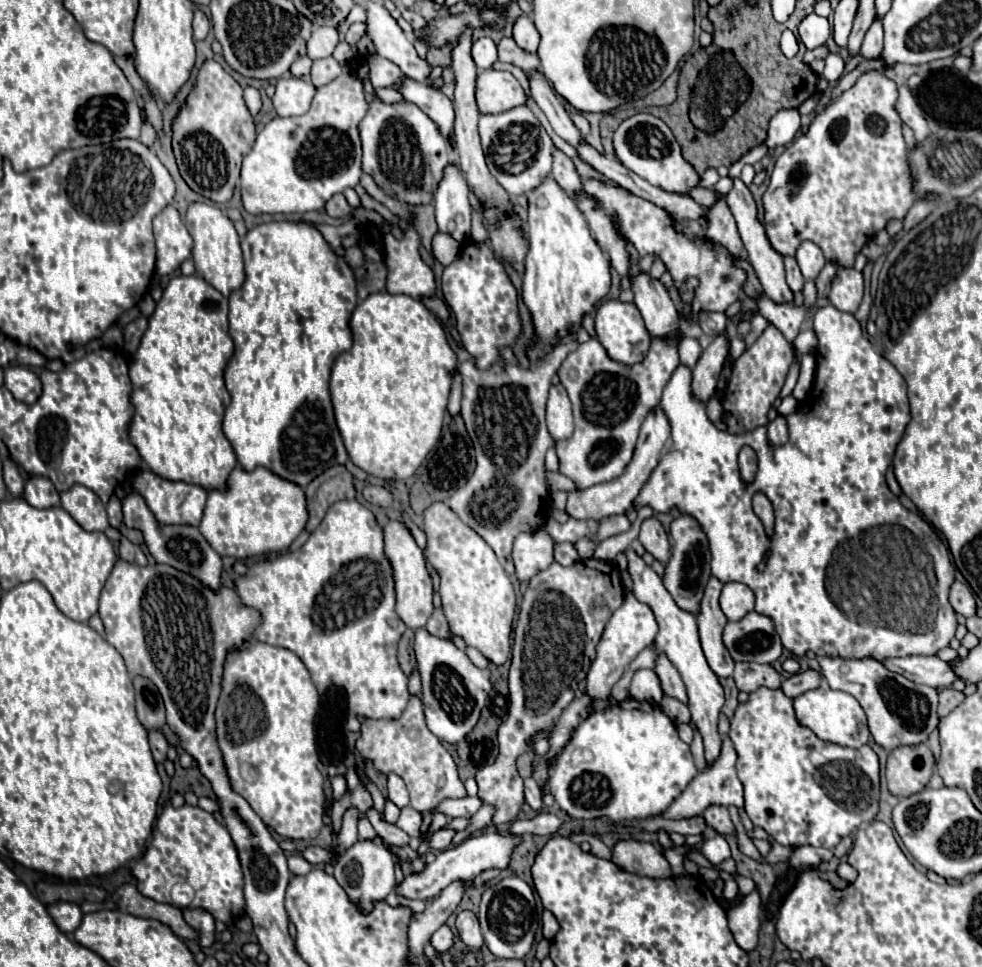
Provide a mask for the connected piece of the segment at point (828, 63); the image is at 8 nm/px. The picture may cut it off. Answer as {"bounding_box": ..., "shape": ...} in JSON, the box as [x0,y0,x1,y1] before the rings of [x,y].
{"bounding_box":[820,53,844,83],"shape":[[[838,53],[828,55],[824,61],[824,71],[820,73],[820,77],[824,77],[826,81],[832,83],[832,81],[838,81],[842,77],[842,73],[844,73],[844,59]]]}

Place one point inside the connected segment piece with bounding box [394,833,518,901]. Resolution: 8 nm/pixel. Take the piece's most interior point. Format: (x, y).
(463, 861)

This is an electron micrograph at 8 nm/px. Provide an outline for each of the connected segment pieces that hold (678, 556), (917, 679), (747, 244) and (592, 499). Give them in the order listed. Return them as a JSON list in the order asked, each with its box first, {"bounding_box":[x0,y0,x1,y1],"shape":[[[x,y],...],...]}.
[{"bounding_box":[664,515,710,613],"shape":[[[680,515],[676,521],[672,521],[672,557],[666,565],[666,577],[664,577],[664,585],[666,589],[672,593],[674,601],[690,611],[696,613],[700,607],[700,599],[704,595],[704,587],[706,581],[710,579],[710,551],[708,551],[708,541],[706,535],[702,533],[700,525],[688,517],[688,515]]]},{"bounding_box":[884,657,958,687],"shape":[[[906,657],[906,659],[888,659],[884,663],[890,671],[904,675],[906,679],[914,683],[924,683],[930,687],[950,687],[958,681],[954,677],[954,669],[950,669],[948,661],[942,661],[940,657]]]},{"bounding_box":[726,179,792,303],"shape":[[[734,179],[734,187],[730,189],[730,193],[726,195],[726,205],[730,207],[734,219],[736,219],[736,225],[738,225],[738,233],[744,241],[744,249],[748,251],[748,259],[764,287],[764,293],[776,301],[776,303],[786,303],[786,301],[792,301],[792,291],[790,287],[786,285],[786,277],[784,277],[784,263],[782,263],[782,255],[770,245],[768,237],[766,237],[766,231],[762,227],[762,223],[758,221],[758,207],[756,207],[756,201],[750,193],[750,189],[740,181],[740,179]]]},{"bounding_box":[564,407,670,521],"shape":[[[656,407],[640,427],[640,437],[638,437],[638,443],[636,443],[636,451],[634,451],[634,457],[632,457],[630,465],[626,467],[626,471],[620,477],[616,477],[614,481],[598,483],[598,485],[592,485],[588,489],[576,489],[576,491],[568,493],[568,503],[566,503],[566,509],[564,509],[566,515],[574,517],[574,519],[582,519],[582,521],[586,521],[586,519],[596,519],[598,521],[598,519],[604,519],[604,517],[610,517],[610,515],[624,513],[632,505],[636,495],[640,493],[640,489],[646,483],[646,479],[650,477],[652,469],[658,465],[658,461],[664,453],[662,449],[664,449],[668,439],[670,439],[668,419],[666,419],[664,411],[660,407]]]}]

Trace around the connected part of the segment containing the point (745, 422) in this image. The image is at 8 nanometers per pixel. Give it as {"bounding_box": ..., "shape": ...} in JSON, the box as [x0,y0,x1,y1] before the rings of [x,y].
{"bounding_box":[722,325,796,435],"shape":[[[768,325],[766,331],[756,339],[756,343],[734,361],[732,377],[722,397],[722,409],[724,409],[722,421],[726,423],[728,433],[740,435],[754,431],[756,427],[766,427],[770,423],[768,411],[778,399],[794,359],[796,359],[796,351],[786,341],[786,337],[774,325]]]}

